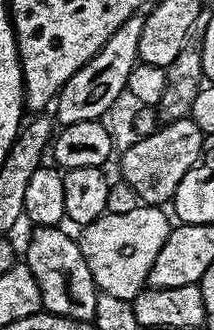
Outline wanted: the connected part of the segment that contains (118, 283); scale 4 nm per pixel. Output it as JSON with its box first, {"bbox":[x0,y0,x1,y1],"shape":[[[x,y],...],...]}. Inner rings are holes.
{"bbox":[81,204,172,303],"shape":[[[140,204],[132,212],[103,214],[92,224],[81,227],[82,255],[101,293],[133,303],[134,297],[147,285],[152,264],[164,248],[172,229],[172,218],[162,206]]]}

